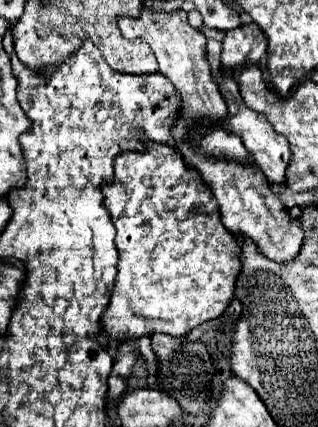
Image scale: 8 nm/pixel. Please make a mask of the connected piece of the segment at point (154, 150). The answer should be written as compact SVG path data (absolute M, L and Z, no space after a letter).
M148 141L145 150L121 152L115 158L115 180L123 186L123 196L109 200L107 208L117 228L119 274L111 302L103 314L103 344L109 344L111 338L121 342L155 332L185 336L205 320L219 318L231 304L235 280L241 272L241 264L237 264L237 240L229 232L223 232L219 206L211 188L202 187L199 173L195 172L197 184L193 190L193 180L187 176L189 170L183 164L181 152L167 144Z

